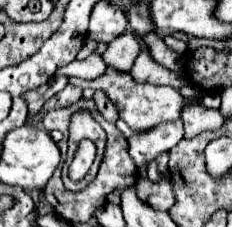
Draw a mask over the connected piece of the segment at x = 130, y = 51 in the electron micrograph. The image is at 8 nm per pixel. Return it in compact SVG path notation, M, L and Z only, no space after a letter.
M126 32L120 38L114 38L112 44L106 46L106 50L102 52L102 60L114 70L128 72L136 60L136 56L140 54L140 50L142 50L140 40L134 34Z

